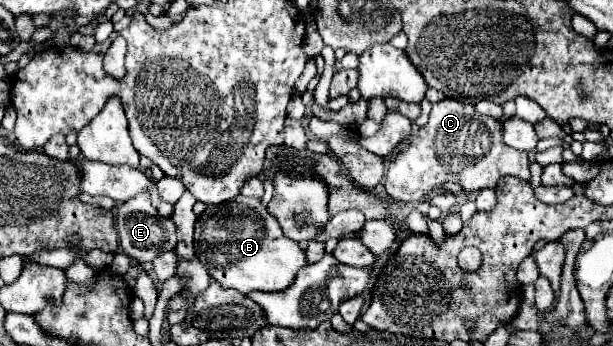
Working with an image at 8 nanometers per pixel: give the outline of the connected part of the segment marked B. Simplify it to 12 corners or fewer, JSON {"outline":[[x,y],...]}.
{"outline":[[260,198],[208,206],[194,248],[222,288],[288,288],[306,264]]}

